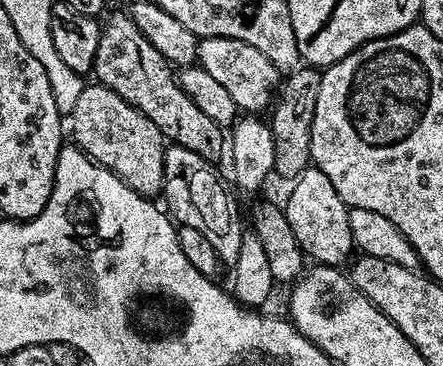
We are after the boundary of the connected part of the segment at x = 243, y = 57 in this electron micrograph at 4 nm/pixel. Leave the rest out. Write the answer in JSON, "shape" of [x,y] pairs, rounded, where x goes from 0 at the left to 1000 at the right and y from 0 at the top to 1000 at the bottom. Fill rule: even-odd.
{"shape":[[[472,98],[451,107],[447,183],[472,191],[508,246],[517,246],[530,287],[558,311],[591,309],[591,295],[614,281],[634,230],[634,199],[621,189],[616,169],[580,137],[580,126],[562,126],[562,115],[544,115],[506,98]]]}

